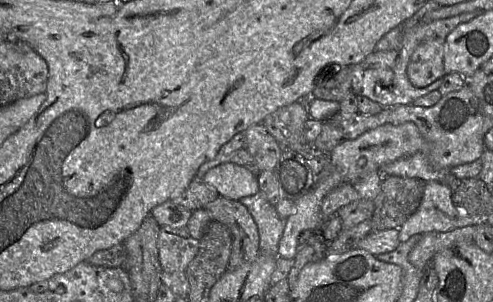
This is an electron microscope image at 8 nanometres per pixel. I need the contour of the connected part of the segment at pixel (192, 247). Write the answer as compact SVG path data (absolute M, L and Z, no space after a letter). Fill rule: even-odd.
M161 226L157 237L159 263L163 273L185 272L199 250L200 241L193 238L186 226Z

